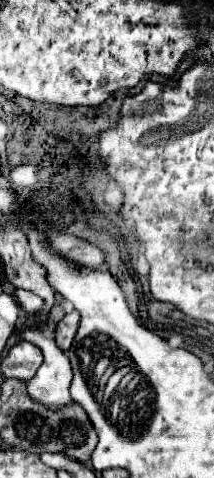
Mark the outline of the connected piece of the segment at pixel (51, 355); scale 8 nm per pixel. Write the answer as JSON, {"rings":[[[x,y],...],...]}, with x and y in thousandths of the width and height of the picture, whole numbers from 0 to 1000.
{"rings":[[[173,682],[117,690],[98,707],[173,722],[210,745],[154,795],[126,799],[145,833],[210,845],[220,854],[294,854],[332,841],[322,803],[341,791],[313,741],[285,728],[266,728],[257,707],[220,707],[210,695]]]}

